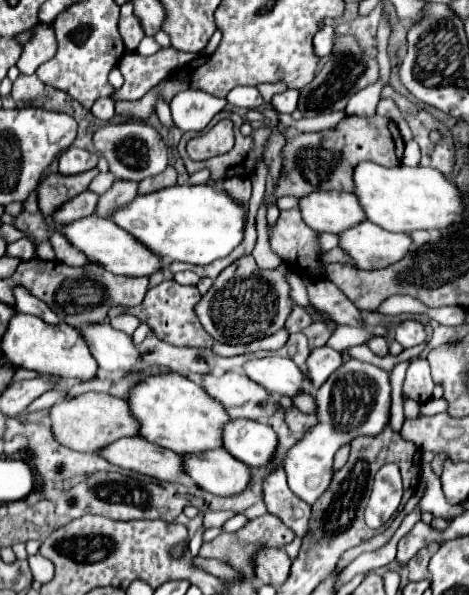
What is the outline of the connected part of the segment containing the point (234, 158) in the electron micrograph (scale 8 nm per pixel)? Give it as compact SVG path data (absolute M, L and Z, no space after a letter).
M230 111L219 112L207 126L209 131L216 123L222 119L230 119L234 123L234 137L236 137L236 143L234 147L224 153L224 155L218 155L218 157L212 157L208 161L190 161L188 153L186 153L186 143L188 139L192 139L197 136L196 132L189 131L184 133L180 145L178 145L178 153L182 155L184 159L184 165L188 169L188 173L196 173L204 167L208 167L212 171L212 181L224 181L228 177L250 177L256 163L258 163L258 157L250 157L250 151L254 149L254 139L252 137L244 137L240 133L240 125L242 125L242 117L238 113L230 113Z

